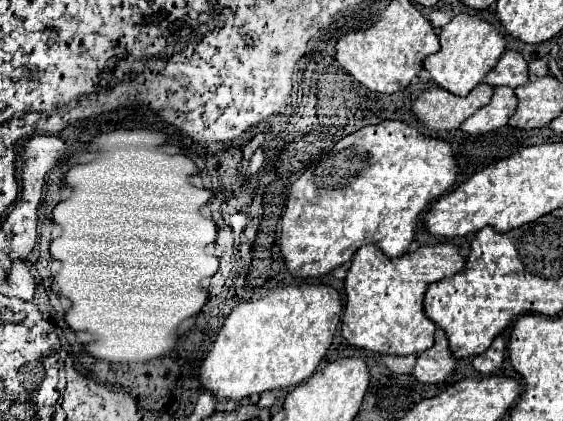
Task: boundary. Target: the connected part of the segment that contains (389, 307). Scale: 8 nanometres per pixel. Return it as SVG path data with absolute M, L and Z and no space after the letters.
M441 242L435 246L421 246L415 252L399 258L385 256L373 244L365 244L357 250L345 276L345 312L341 318L343 338L369 352L407 356L421 354L433 346L433 334L437 326L423 314L423 298L429 284L457 274L465 266L459 248Z

